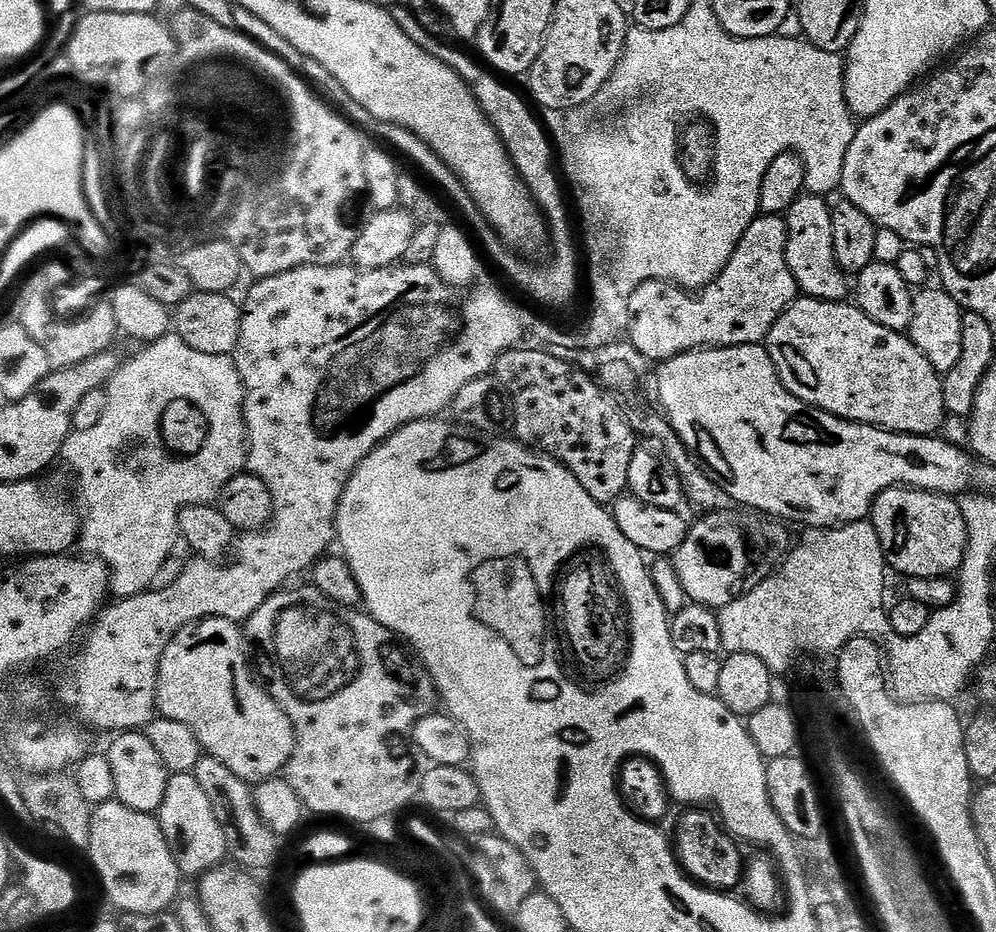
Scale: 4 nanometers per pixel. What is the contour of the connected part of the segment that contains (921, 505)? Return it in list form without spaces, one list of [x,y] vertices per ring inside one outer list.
[[[888,488],[874,502],[870,513],[870,522],[878,530],[882,542],[884,563],[889,569],[901,572],[904,578],[921,576],[922,578],[951,577],[959,573],[962,558],[966,554],[968,531],[966,518],[962,518],[959,503],[953,497],[944,496],[941,492],[922,492],[919,488]]]

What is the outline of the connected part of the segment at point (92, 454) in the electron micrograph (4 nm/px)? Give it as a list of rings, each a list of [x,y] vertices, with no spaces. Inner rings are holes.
[[[169,334],[151,341],[147,346],[141,347],[137,356],[130,360],[125,359],[120,368],[114,374],[114,378],[108,385],[106,391],[108,401],[106,410],[102,413],[102,419],[96,423],[91,430],[81,432],[73,430],[64,443],[62,453],[63,463],[68,463],[70,471],[76,475],[80,483],[80,500],[84,503],[82,507],[82,523],[80,526],[79,547],[89,557],[100,560],[109,570],[108,587],[111,595],[116,598],[125,596],[137,596],[152,588],[154,577],[158,575],[158,569],[162,562],[173,559],[172,552],[178,545],[178,517],[184,508],[195,504],[212,504],[219,501],[220,491],[234,477],[241,475],[246,468],[246,429],[244,426],[244,384],[236,369],[236,362],[232,356],[219,356],[218,354],[201,354],[198,350],[190,350],[182,338],[175,334]]]

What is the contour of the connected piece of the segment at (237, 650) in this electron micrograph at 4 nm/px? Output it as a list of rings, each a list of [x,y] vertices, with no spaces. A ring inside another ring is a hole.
[[[211,616],[209,620],[197,620],[174,634],[170,646],[166,646],[166,654],[160,659],[156,711],[163,719],[190,726],[207,755],[218,758],[222,766],[234,770],[238,778],[249,782],[279,777],[286,762],[290,762],[290,754],[294,754],[294,726],[290,718],[286,718],[282,706],[278,706],[276,699],[258,683],[241,625],[235,620]]]

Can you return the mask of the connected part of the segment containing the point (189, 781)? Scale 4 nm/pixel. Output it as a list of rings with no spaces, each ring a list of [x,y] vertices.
[[[177,772],[169,775],[166,798],[162,798],[158,819],[162,834],[166,834],[166,842],[174,854],[174,862],[178,862],[185,877],[199,878],[204,873],[221,867],[229,859],[226,834],[193,773]]]

